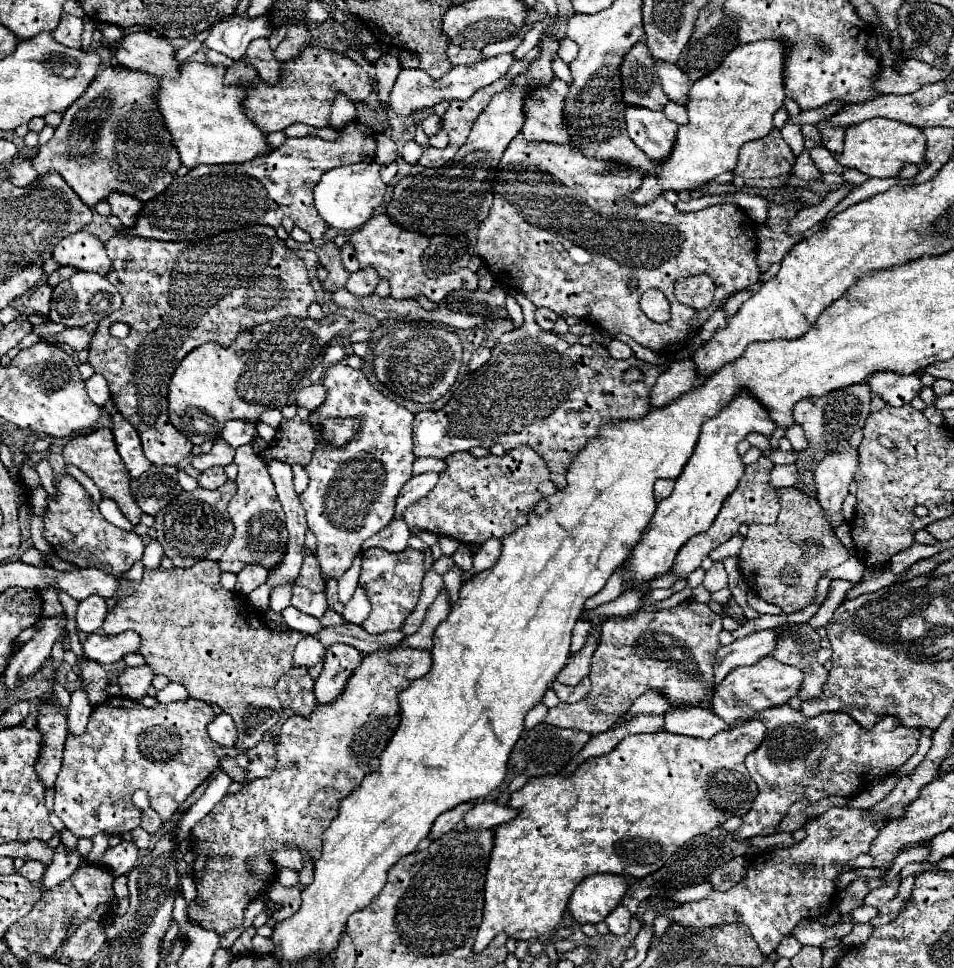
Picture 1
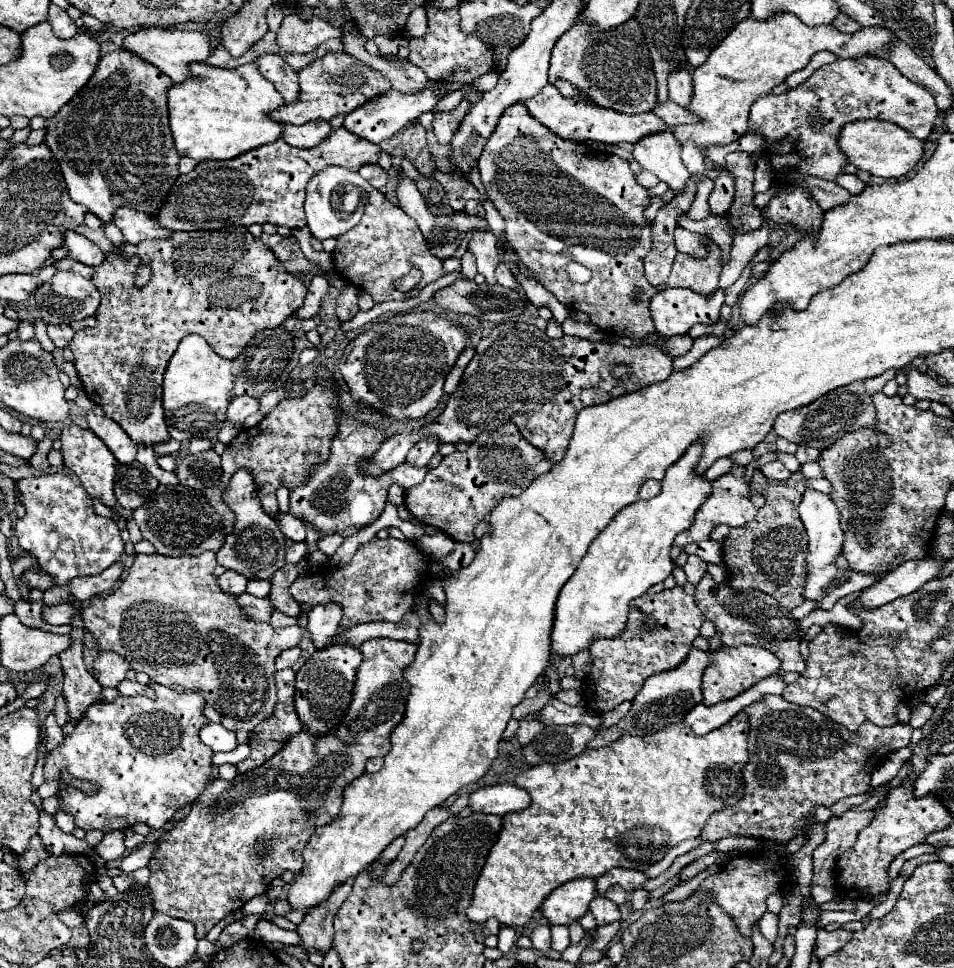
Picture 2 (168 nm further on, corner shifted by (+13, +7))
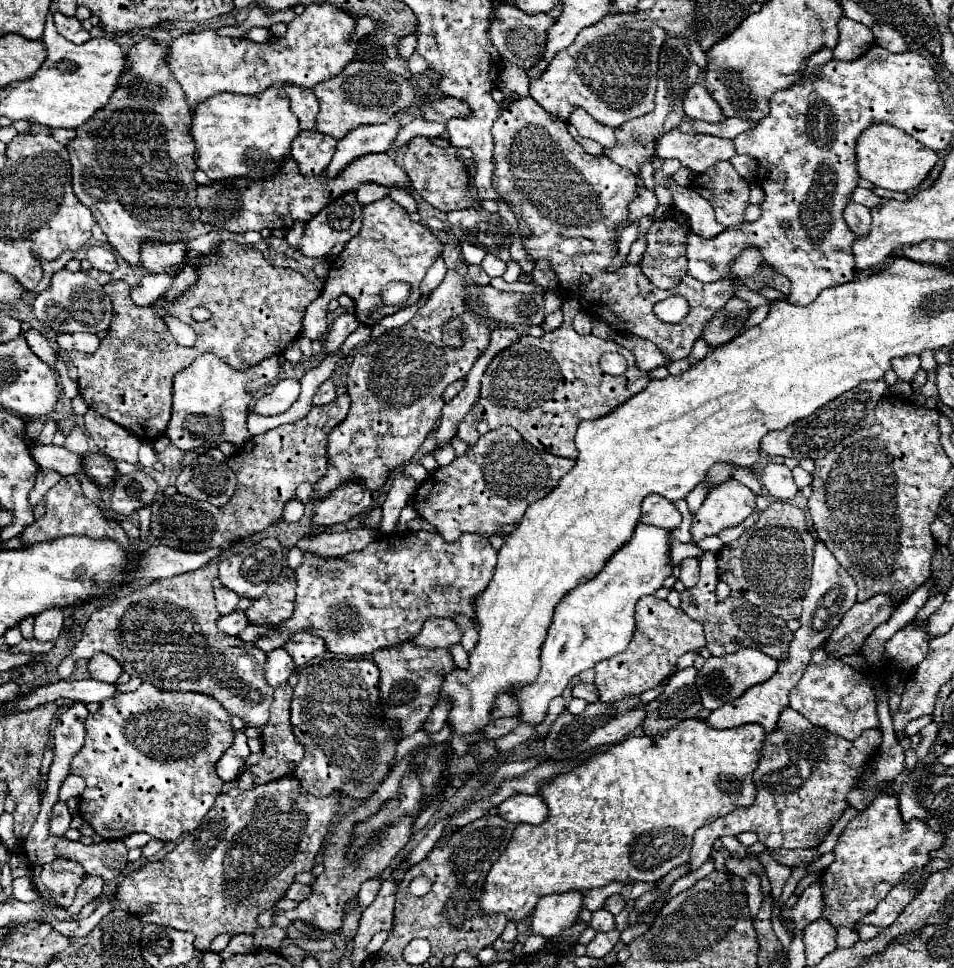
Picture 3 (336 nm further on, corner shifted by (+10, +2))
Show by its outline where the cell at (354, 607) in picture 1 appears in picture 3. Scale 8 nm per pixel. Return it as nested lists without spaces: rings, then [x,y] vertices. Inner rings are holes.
[[[303,630],[303,632],[297,632],[291,638],[291,642],[285,644],[285,650],[293,656],[297,666],[303,666],[315,656],[321,656],[327,650],[327,644],[323,644],[323,640],[315,636],[311,630]]]

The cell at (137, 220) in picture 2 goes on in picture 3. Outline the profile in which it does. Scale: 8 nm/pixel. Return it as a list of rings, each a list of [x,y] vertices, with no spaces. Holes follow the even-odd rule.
[[[143,244],[143,268],[147,272],[161,272],[185,262],[185,244]]]

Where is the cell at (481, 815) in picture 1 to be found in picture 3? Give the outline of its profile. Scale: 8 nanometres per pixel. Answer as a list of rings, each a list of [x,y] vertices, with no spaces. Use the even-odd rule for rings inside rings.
[[[511,796],[499,804],[497,814],[513,824],[541,824],[547,816],[547,806],[541,796]]]

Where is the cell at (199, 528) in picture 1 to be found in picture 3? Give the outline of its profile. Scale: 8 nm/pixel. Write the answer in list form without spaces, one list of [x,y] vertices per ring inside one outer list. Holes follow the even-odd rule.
[[[343,394],[325,406],[313,406],[303,420],[283,424],[275,430],[249,438],[243,446],[239,446],[239,450],[227,459],[227,465],[237,478],[237,490],[223,508],[191,500],[183,494],[159,494],[151,504],[151,536],[163,546],[183,548],[185,552],[203,552],[207,548],[227,548],[227,544],[233,544],[235,540],[243,540],[273,526],[281,520],[285,502],[295,498],[301,482],[315,486],[327,474],[327,436],[345,420],[349,404],[349,394]]]

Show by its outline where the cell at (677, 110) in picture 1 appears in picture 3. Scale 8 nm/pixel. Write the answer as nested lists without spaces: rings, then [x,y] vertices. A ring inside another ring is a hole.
[[[727,118],[721,124],[711,124],[711,122],[701,122],[701,120],[691,120],[695,130],[701,134],[715,134],[715,136],[723,136],[723,138],[735,138],[737,134],[753,128],[753,122],[747,120],[739,120],[739,118]]]

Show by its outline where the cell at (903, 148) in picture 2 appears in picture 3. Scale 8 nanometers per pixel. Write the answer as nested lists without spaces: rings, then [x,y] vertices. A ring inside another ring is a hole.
[[[875,124],[869,126],[857,140],[857,166],[861,178],[869,180],[875,186],[907,192],[917,188],[929,170],[937,164],[937,154],[917,142],[913,136],[891,124]]]

